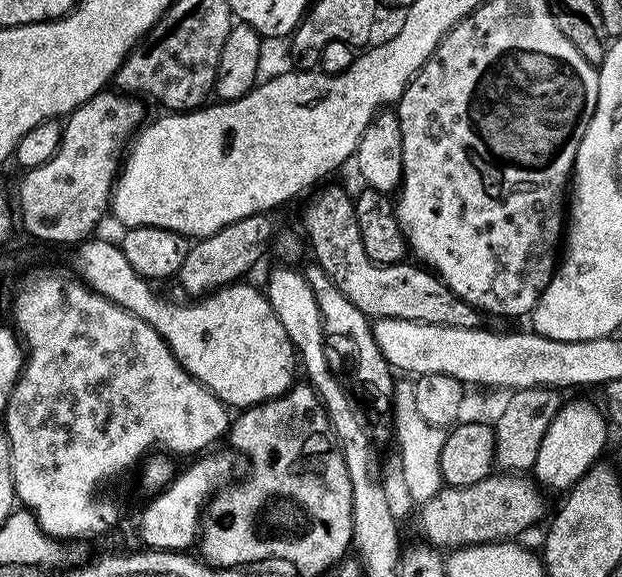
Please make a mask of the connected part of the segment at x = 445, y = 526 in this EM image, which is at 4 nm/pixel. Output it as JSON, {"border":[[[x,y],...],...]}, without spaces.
{"border":[[[497,471],[494,472],[492,475],[483,478],[479,483],[471,483],[470,485],[450,485],[448,487],[442,487],[438,489],[436,495],[433,497],[428,497],[426,501],[420,502],[419,509],[421,509],[421,514],[418,515],[417,521],[421,524],[421,533],[426,542],[429,545],[436,547],[441,551],[449,551],[452,550],[454,547],[464,547],[470,543],[496,543],[499,541],[508,538],[510,535],[509,533],[521,533],[524,529],[529,529],[532,527],[536,521],[544,522],[547,517],[547,512],[545,513],[545,509],[541,506],[541,493],[539,490],[538,482],[534,480],[532,476],[526,475],[524,472],[521,471]]]}

